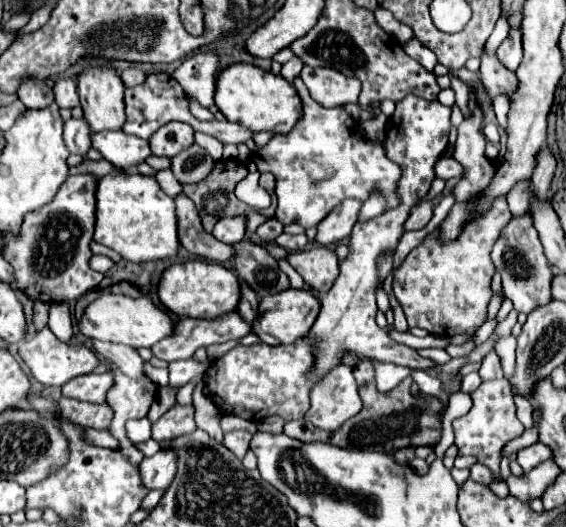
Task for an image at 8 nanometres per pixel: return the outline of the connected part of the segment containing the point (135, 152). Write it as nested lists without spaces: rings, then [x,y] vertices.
[[[103,130],[91,134],[91,146],[111,164],[121,168],[131,168],[145,162],[151,156],[149,142],[133,138],[123,130]]]

